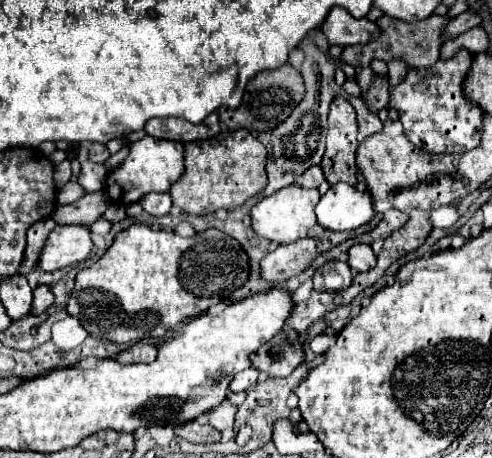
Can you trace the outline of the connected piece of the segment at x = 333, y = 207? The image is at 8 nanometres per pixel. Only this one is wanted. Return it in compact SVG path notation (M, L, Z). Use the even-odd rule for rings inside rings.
M348 183L332 185L316 205L316 219L328 231L350 231L374 217L368 191L358 191Z

